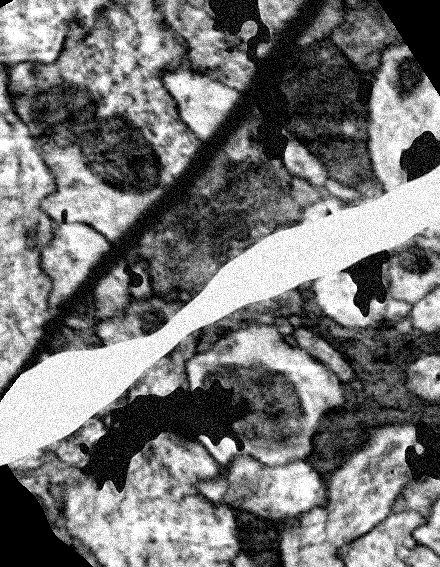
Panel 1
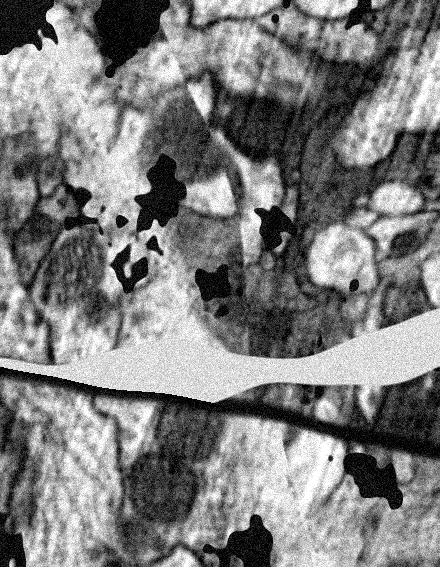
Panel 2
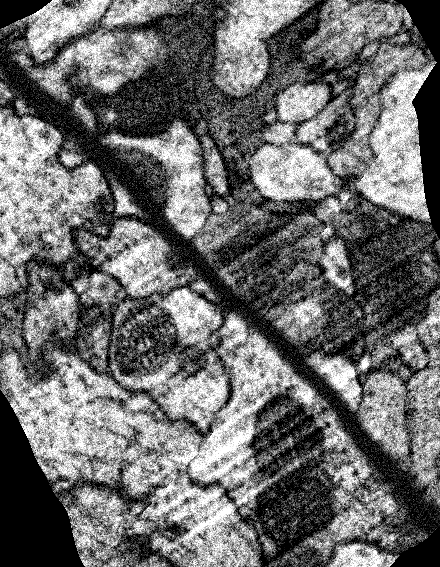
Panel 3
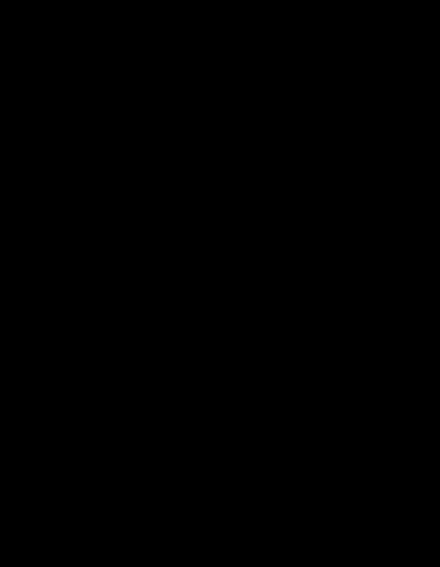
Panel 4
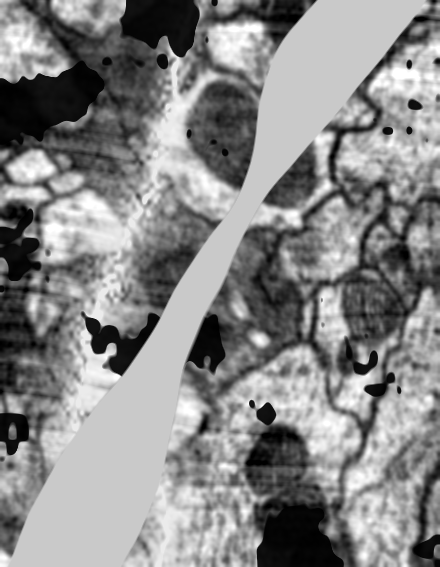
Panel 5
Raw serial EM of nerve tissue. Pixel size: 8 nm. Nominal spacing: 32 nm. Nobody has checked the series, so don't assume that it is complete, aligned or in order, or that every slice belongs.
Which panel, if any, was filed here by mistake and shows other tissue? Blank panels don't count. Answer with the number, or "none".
none

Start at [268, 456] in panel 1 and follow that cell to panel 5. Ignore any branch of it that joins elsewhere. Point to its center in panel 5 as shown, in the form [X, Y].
[232, 150]

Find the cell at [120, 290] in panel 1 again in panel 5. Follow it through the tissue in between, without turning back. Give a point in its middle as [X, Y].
[358, 329]

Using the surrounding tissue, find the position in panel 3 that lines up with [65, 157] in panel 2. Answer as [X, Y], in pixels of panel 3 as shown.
[85, 248]

